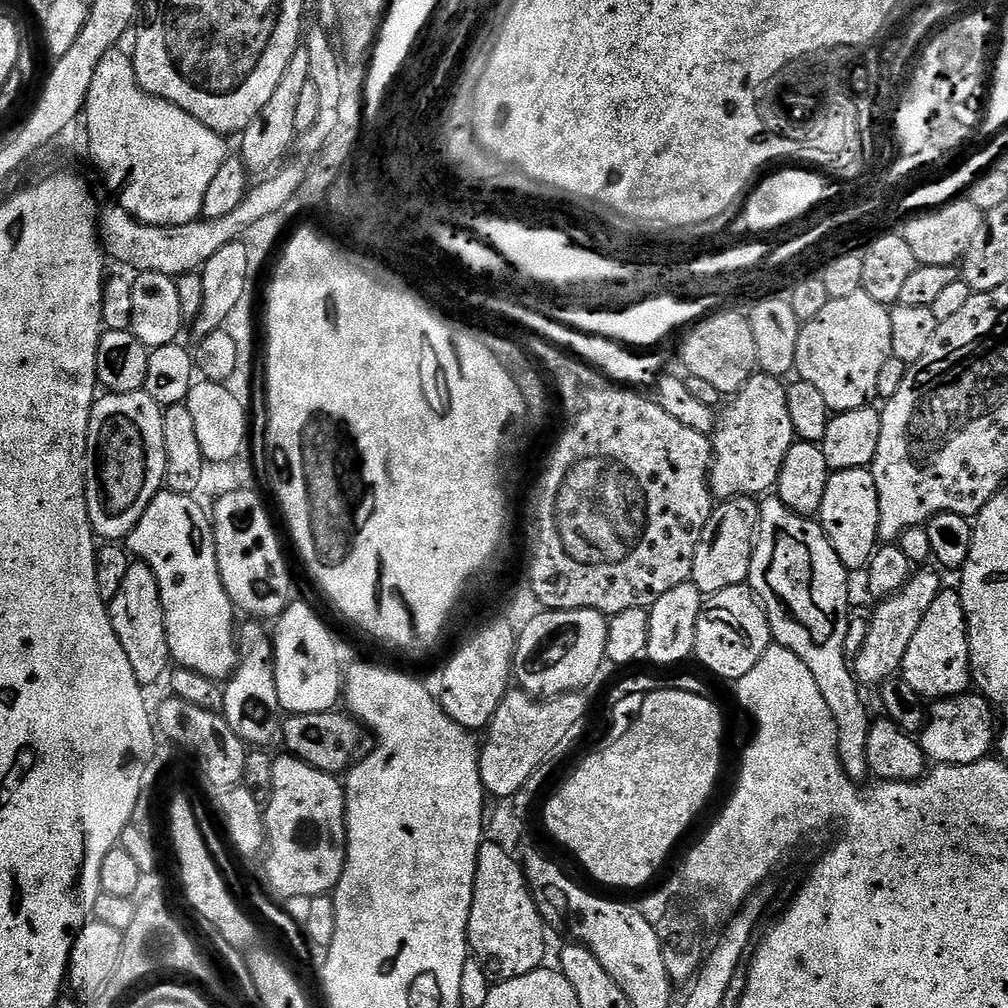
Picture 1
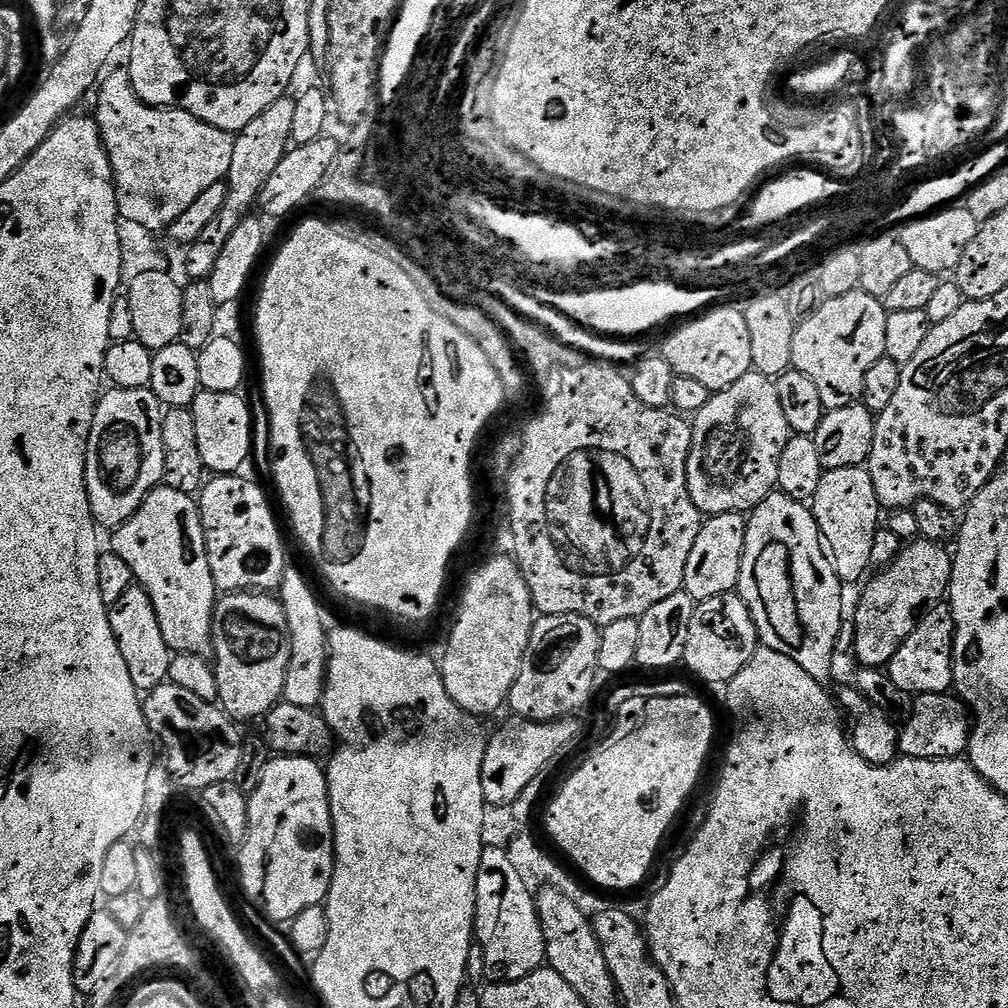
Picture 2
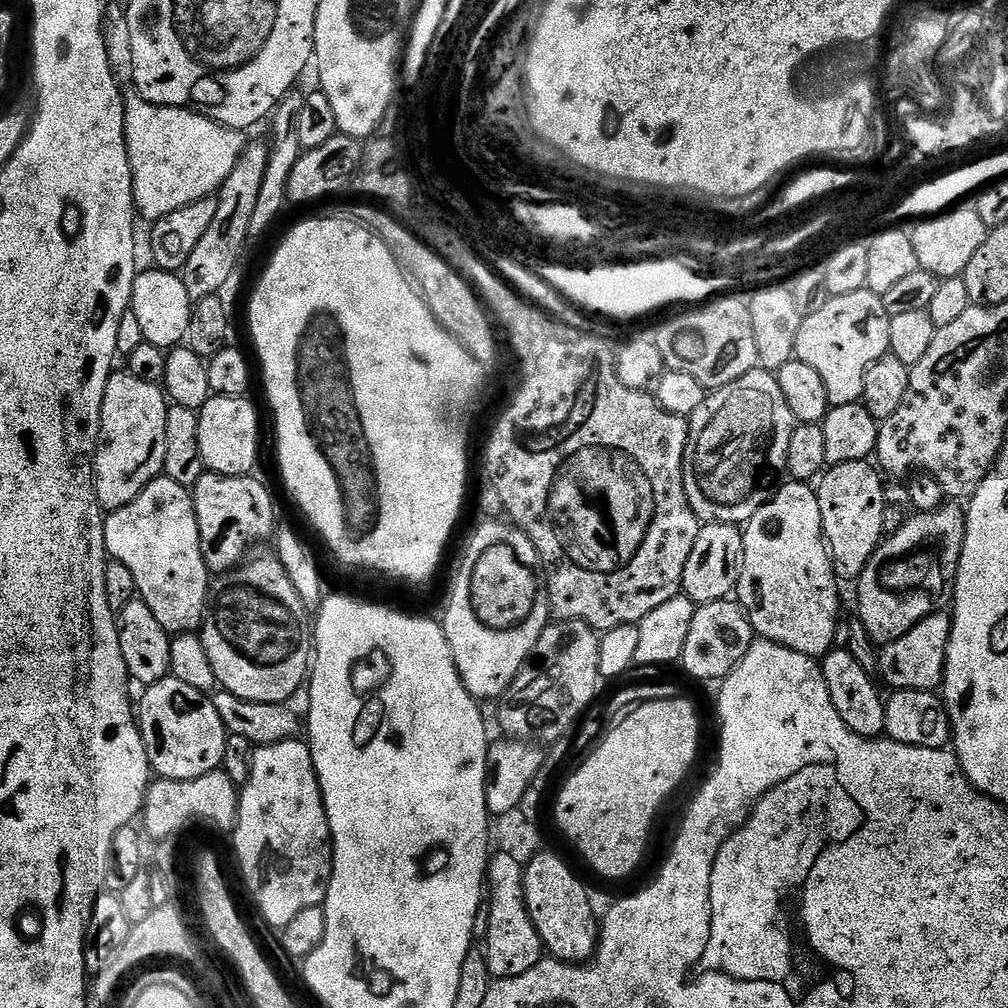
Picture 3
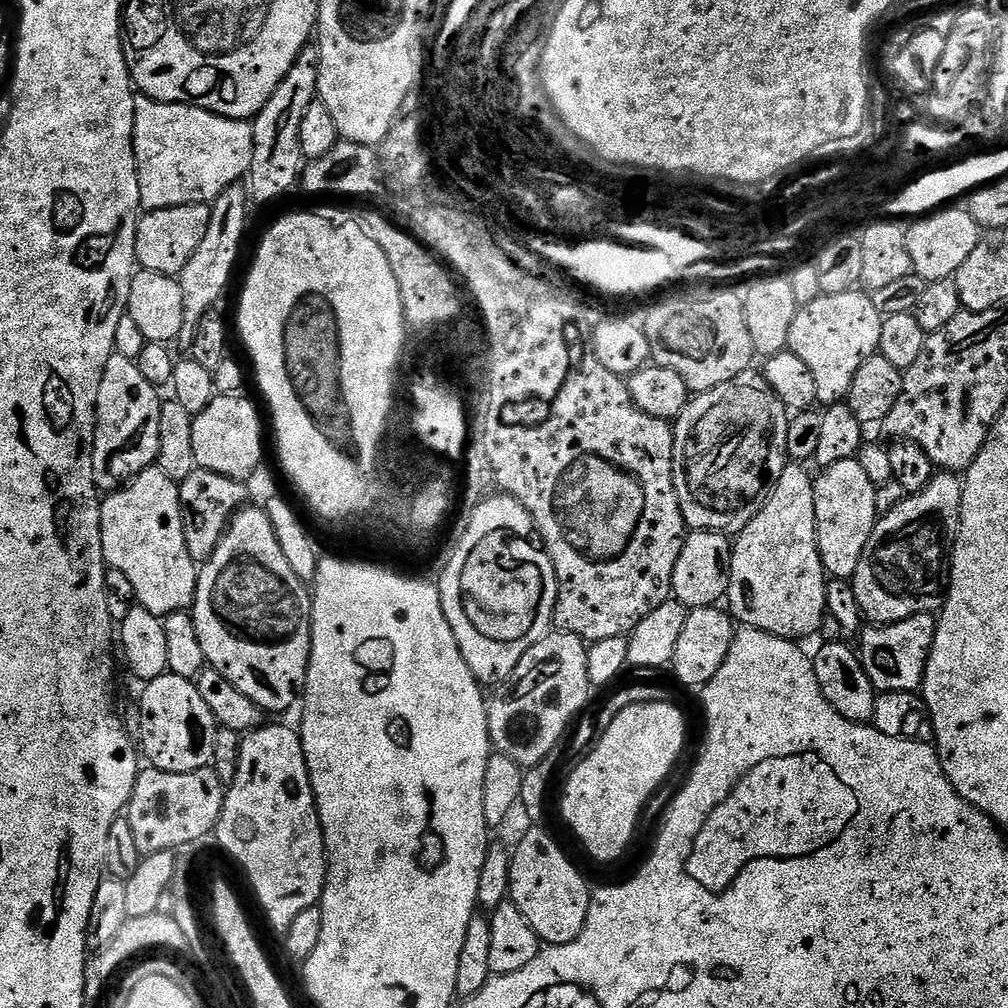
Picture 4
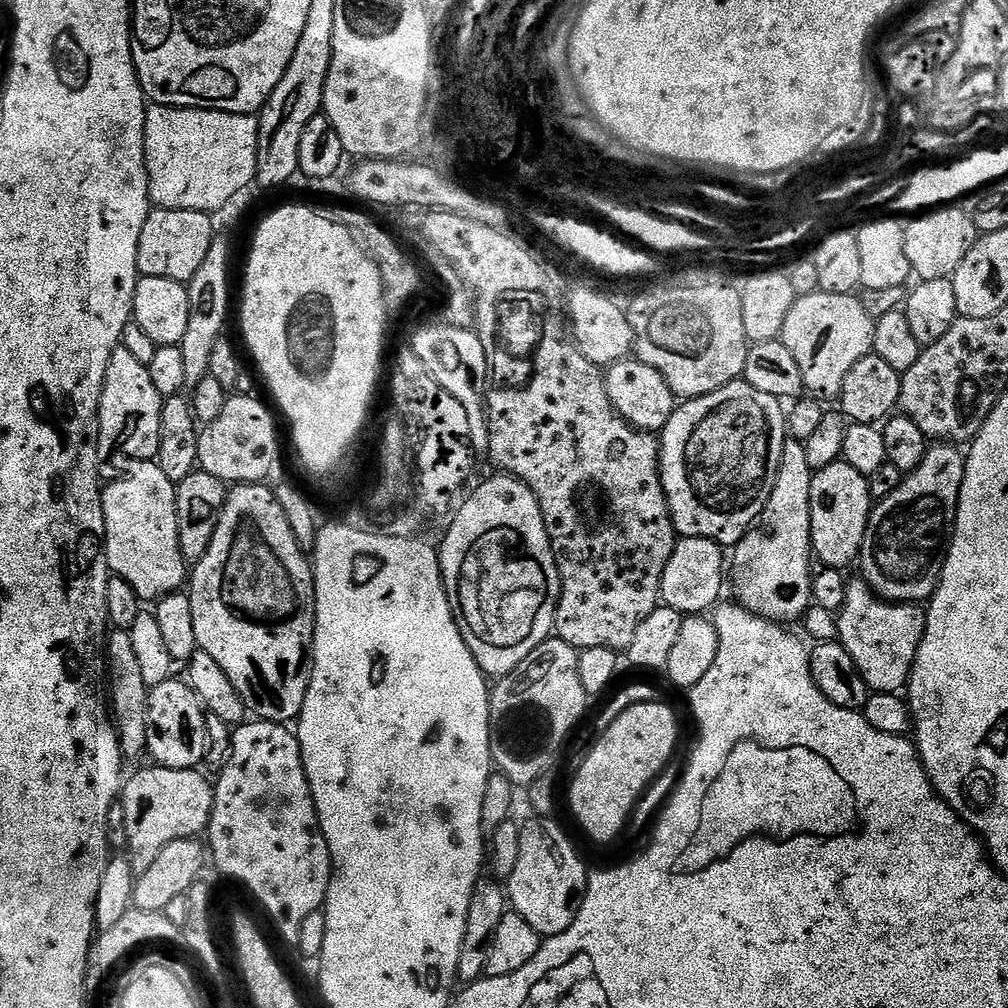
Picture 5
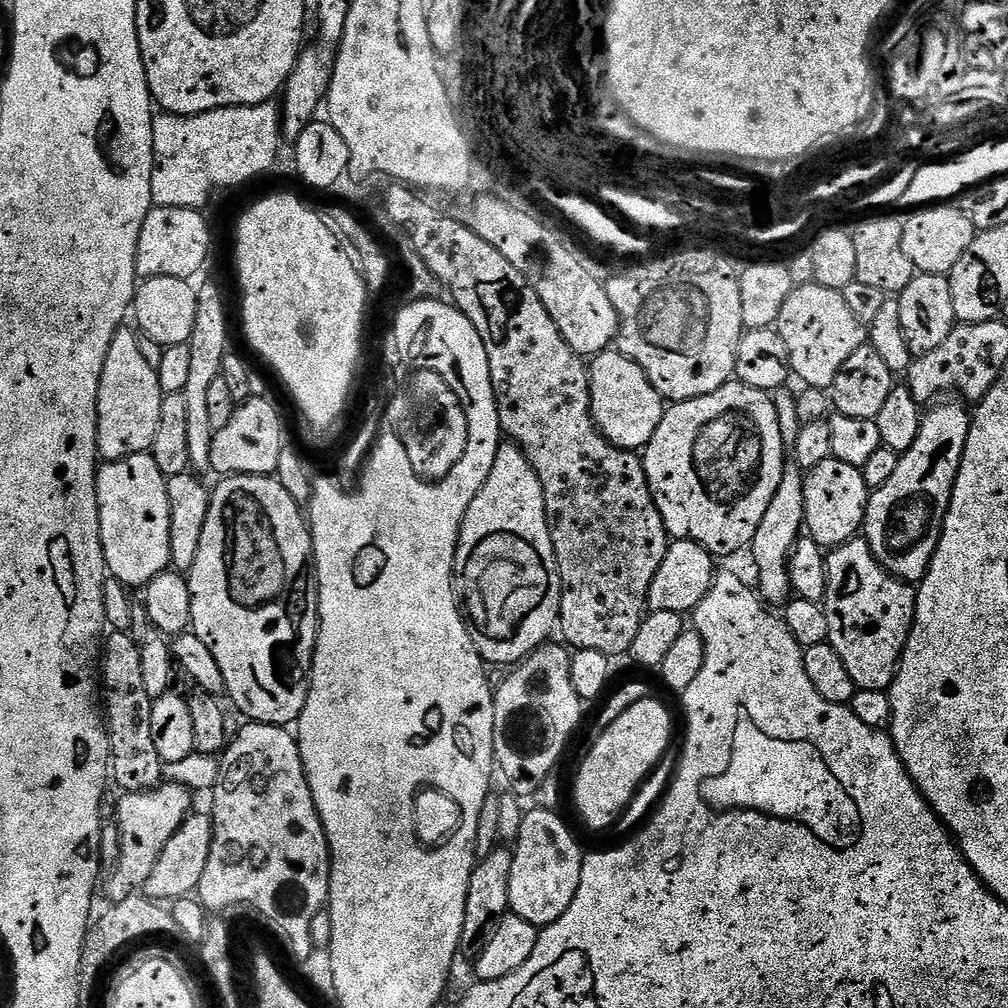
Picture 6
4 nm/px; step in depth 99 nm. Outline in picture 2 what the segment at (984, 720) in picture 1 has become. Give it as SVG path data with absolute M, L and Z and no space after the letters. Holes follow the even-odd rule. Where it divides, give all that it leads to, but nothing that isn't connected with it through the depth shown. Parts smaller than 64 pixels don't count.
M920 694L915 697L916 705L908 716L908 721L902 724L900 733L900 751L904 756L923 758L923 760L955 760L963 757L969 751L972 736L972 724L968 721L969 705L953 694Z

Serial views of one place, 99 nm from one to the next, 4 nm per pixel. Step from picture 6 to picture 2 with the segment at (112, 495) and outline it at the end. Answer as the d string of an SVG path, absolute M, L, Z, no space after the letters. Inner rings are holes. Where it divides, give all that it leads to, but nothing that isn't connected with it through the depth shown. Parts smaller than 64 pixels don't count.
M161 486L151 492L142 502L142 506L125 524L115 529L111 547L130 566L133 577L139 587L145 588L154 602L154 610L158 614L158 622L164 631L169 646L183 645L192 650L203 642L212 639L212 616L216 613L218 589L216 579L210 570L208 547L204 537L204 527L200 517L200 505L189 493Z

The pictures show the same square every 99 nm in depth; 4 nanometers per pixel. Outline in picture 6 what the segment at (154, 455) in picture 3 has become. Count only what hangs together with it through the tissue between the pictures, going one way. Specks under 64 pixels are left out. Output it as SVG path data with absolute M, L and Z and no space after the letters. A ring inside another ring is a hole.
M121 327L114 334L114 342L110 342L110 350L106 350L106 366L102 366L96 446L105 461L121 460L143 452L151 453L165 398L164 391L160 389L156 368L150 366L150 362L146 362L146 357L142 355L140 336L129 328Z

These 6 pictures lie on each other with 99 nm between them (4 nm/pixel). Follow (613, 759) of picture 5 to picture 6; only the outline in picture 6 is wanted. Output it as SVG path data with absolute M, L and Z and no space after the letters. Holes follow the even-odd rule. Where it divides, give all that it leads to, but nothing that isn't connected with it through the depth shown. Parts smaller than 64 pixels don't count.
M660 700L634 702L620 714L606 734L593 739L588 757L576 772L576 808L592 828L608 828L636 796L640 783L656 768L672 740L672 716Z

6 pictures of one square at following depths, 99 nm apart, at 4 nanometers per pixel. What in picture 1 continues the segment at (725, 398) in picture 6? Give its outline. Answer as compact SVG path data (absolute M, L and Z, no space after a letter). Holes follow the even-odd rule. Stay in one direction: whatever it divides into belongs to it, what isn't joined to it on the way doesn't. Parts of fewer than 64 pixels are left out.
M753 374L740 387L739 392L729 399L732 401L728 405L727 403L723 405L724 412L722 408L716 421L716 430L710 436L712 467L708 469L708 487L712 489L713 497L721 501L734 500L738 496L756 498L775 489L776 479L782 470L782 462L786 462L786 454L798 440L794 422L790 422L790 406L786 406L787 393L787 387L777 377Z

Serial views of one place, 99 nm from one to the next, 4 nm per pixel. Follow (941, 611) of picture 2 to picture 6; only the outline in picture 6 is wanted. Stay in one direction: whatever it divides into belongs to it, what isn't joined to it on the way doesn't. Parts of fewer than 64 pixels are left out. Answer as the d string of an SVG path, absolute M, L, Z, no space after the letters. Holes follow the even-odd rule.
M863 538L848 540L831 549L826 556L828 577L826 578L826 594L822 601L826 622L830 622L828 643L842 658L846 670L850 670L850 678L854 678L857 689L878 690L887 692L892 687L900 659L904 653L906 642L910 638L912 623L916 617L917 589L907 580L899 580L887 572L870 550L868 541Z

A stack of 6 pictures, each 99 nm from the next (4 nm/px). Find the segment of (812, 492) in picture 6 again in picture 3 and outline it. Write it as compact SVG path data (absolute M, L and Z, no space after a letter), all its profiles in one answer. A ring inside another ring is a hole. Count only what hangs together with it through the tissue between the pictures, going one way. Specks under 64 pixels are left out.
M868 460L831 465L819 477L815 493L821 507L821 526L832 564L841 581L859 581L866 562L885 537L882 532L882 514L886 510L884 486L881 473Z

